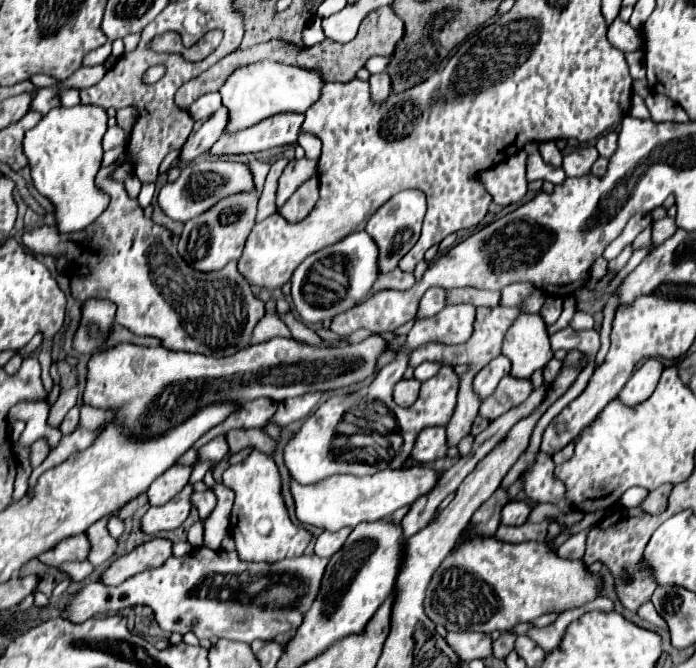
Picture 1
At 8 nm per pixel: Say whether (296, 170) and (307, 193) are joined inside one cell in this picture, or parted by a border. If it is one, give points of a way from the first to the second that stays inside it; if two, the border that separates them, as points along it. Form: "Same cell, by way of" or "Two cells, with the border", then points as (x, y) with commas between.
Two cells, with the border (277, 209), (280, 209), (308, 178), (317, 175)

